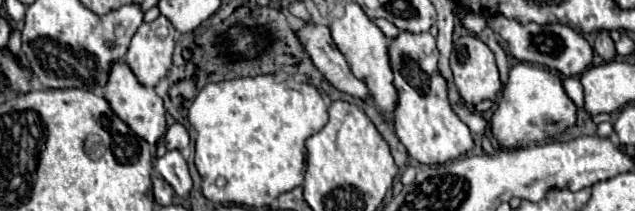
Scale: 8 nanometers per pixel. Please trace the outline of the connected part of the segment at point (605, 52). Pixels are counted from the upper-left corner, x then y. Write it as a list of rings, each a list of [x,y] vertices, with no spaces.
[[[600,31],[594,43],[594,51],[604,59],[604,61],[612,61],[616,57],[616,49],[614,49],[614,41],[610,39],[608,31]]]

